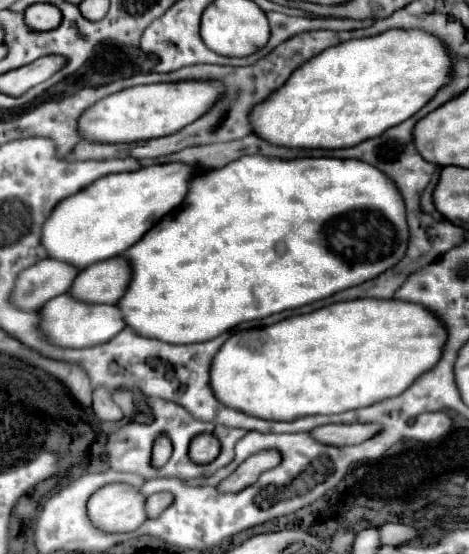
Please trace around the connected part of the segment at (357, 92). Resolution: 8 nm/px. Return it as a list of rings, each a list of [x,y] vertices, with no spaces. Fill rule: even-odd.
[[[389,30],[371,38],[357,38],[357,40],[349,40],[343,44],[337,44],[329,50],[323,50],[321,54],[317,54],[315,58],[307,60],[303,66],[299,66],[289,80],[285,82],[285,86],[281,86],[281,90],[273,90],[263,102],[255,104],[249,112],[249,124],[255,136],[259,136],[261,140],[275,144],[275,146],[285,146],[285,148],[349,148],[355,146],[357,142],[363,142],[365,138],[375,138],[377,134],[383,134],[389,126],[397,126],[399,122],[411,118],[417,110],[421,110],[433,96],[435,92],[445,84],[445,78],[449,78],[449,66],[447,66],[447,58],[445,58],[445,50],[441,50],[441,42],[437,42],[435,38],[429,38],[429,34],[421,34],[417,30]]]

